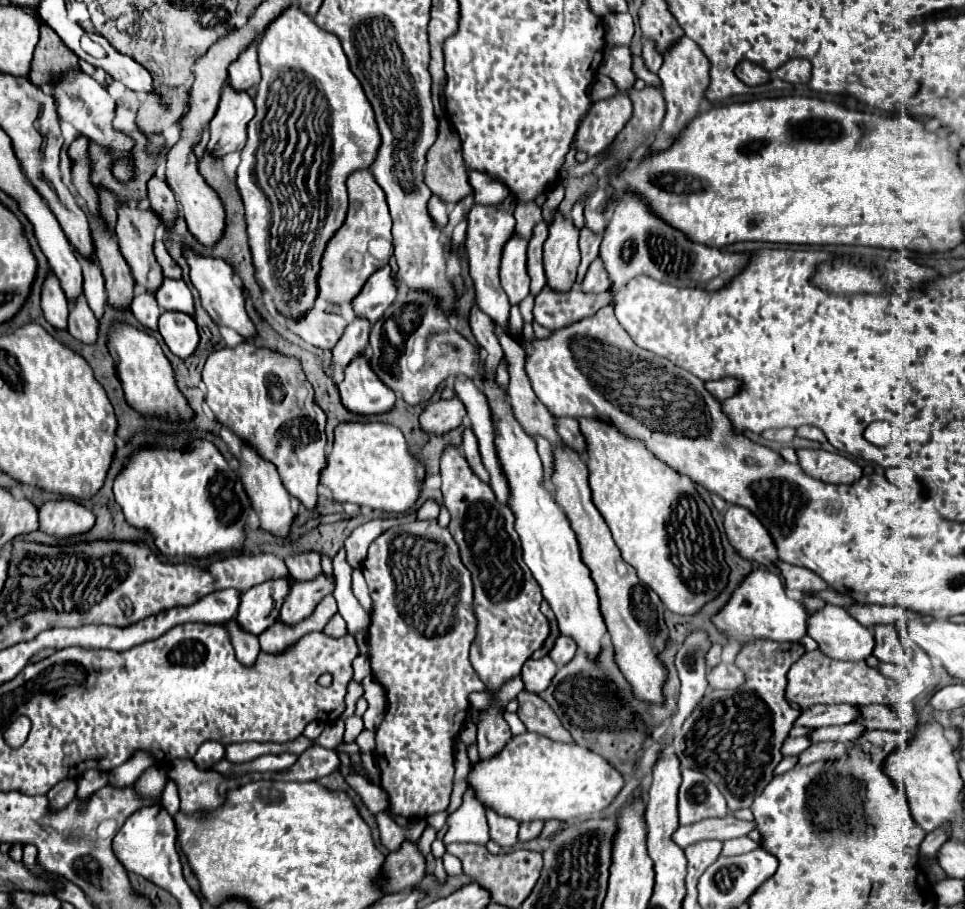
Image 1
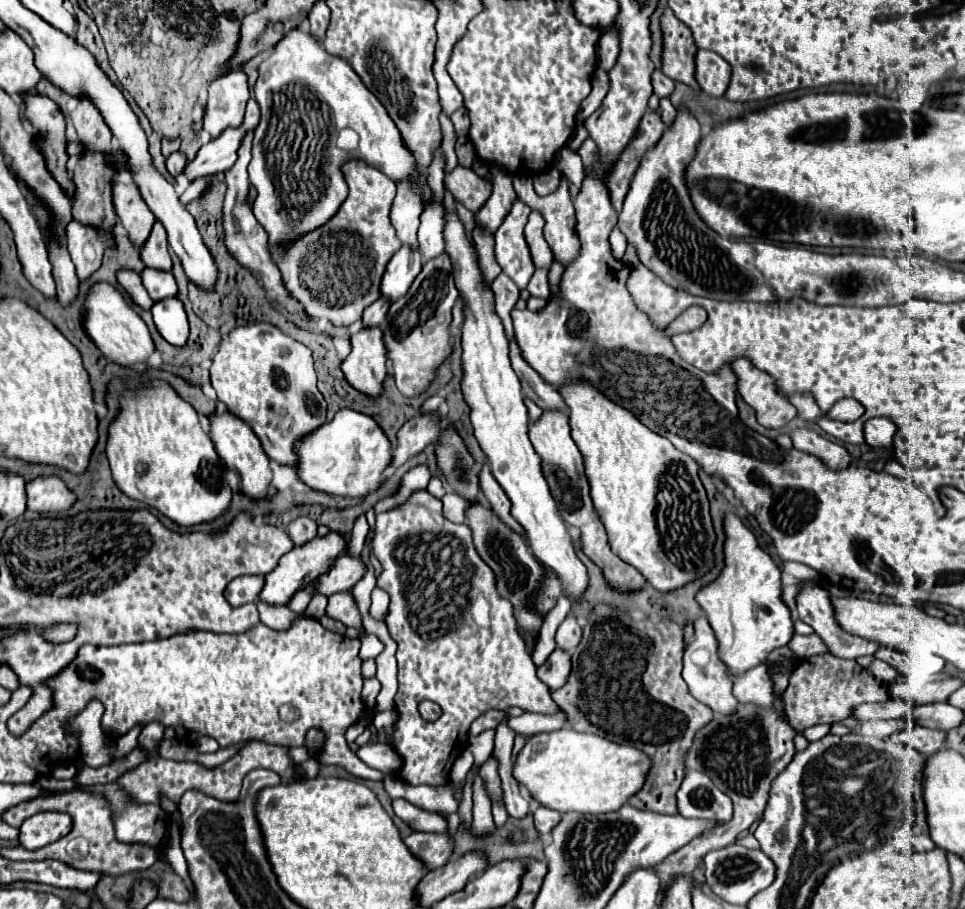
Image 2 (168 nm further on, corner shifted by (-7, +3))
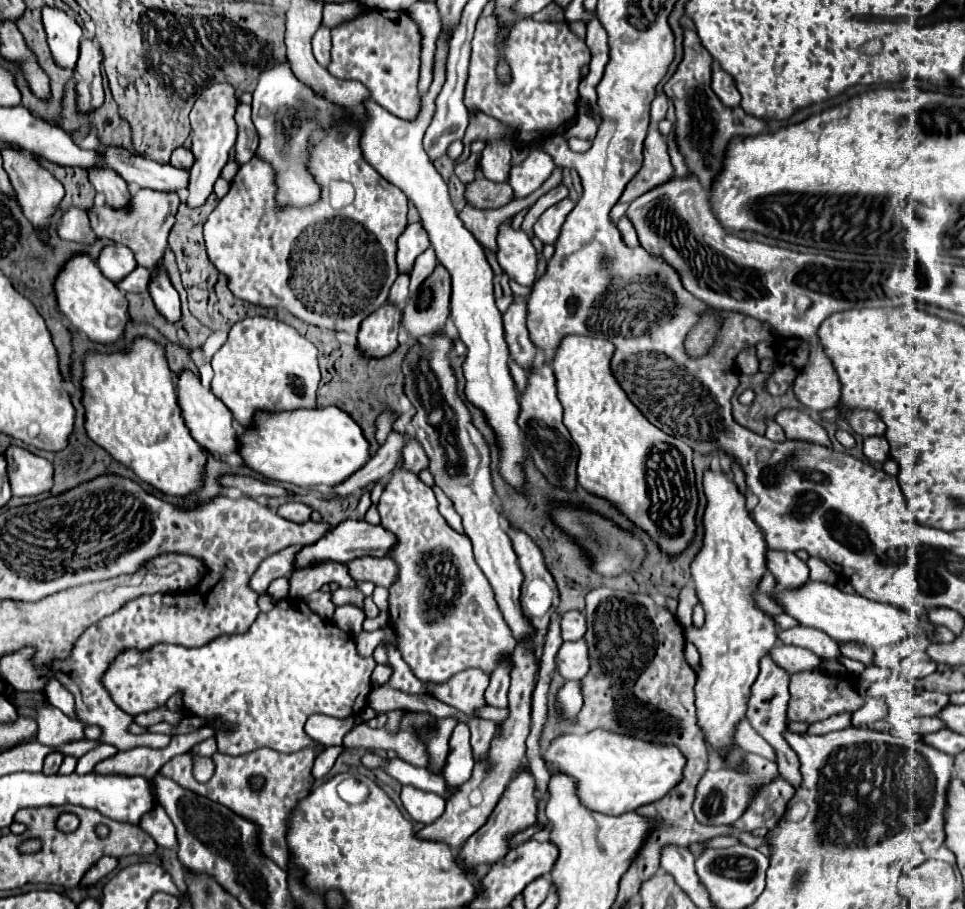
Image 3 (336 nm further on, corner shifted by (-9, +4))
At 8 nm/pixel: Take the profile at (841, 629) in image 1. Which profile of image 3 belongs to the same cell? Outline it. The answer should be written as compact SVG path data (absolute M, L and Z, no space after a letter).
M766 551L766 567L782 589L800 589L810 583L810 569L794 553Z

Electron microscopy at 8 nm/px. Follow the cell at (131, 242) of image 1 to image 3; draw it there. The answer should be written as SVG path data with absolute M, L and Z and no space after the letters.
M90 169L90 183L98 193L106 197L106 205L112 209L128 209L132 193L128 189L128 183L114 173L112 169Z

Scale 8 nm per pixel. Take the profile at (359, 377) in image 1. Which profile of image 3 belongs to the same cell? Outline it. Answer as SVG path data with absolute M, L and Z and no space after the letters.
M382 305L382 309L368 315L358 331L358 351L366 359L380 359L398 347L400 311L394 305Z

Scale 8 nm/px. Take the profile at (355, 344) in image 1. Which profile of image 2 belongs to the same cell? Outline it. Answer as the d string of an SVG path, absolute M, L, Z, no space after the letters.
M380 298L380 300L376 300L374 304L370 304L366 310L364 310L364 316L362 316L362 322L364 322L364 326L378 326L378 324L382 324L384 322L384 318L386 318L386 314L388 314L388 308L390 308L390 300L388 298Z

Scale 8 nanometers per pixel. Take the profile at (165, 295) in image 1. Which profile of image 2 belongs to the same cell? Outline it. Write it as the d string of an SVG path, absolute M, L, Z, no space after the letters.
M144 268L140 272L140 278L144 282L144 288L148 290L148 296L158 302L162 298L170 298L170 296L178 296L178 286L176 280L172 276L172 272L164 272L164 270L154 270L154 268Z

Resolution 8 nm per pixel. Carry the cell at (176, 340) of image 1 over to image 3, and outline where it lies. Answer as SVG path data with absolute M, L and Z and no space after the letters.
M156 273L154 275L154 285L150 285L150 295L154 299L154 305L158 313L168 321L176 323L180 321L180 297L178 291L172 287L170 279L166 273Z

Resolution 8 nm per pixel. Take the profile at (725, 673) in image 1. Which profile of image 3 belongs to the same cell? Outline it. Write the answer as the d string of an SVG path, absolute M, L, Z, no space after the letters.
M768 655L760 661L760 675L752 685L750 691L750 699L748 699L748 711L746 717L750 719L750 725L754 725L754 729L768 741L768 745L774 749L776 753L776 763L778 763L778 773L782 773L782 777L786 777L794 787L800 781L800 773L798 773L798 757L796 753L790 749L790 745L784 739L784 731L786 731L786 709L788 709L788 679L790 675L780 669Z

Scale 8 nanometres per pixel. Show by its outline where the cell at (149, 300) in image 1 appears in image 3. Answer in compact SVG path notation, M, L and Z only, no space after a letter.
M108 245L102 249L98 259L100 271L114 283L120 283L136 269L134 255L124 245Z

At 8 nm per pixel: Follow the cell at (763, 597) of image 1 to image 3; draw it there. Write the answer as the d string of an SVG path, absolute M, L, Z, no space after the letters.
M722 471L704 473L708 507L704 513L704 547L692 561L692 579L706 611L702 629L686 629L686 639L698 647L702 671L696 683L698 725L706 741L720 751L732 743L734 727L746 713L750 687L758 677L760 659L778 641L778 625L756 601L756 587L766 573L766 541L744 505L744 495Z

